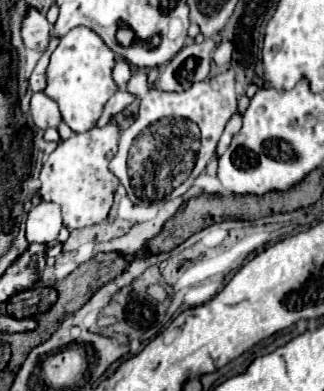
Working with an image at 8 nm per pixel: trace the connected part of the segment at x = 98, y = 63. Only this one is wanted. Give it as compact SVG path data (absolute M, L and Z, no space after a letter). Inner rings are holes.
M76 27L68 31L68 35L60 39L58 47L50 55L50 65L46 71L48 85L44 93L58 103L62 119L70 125L74 133L92 129L106 101L118 91L116 83L112 81L114 61L116 61L116 55L88 27Z

